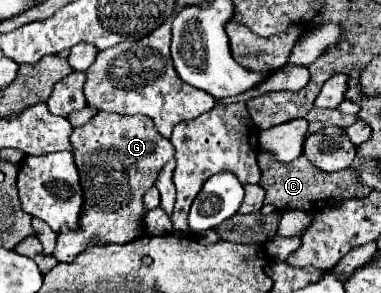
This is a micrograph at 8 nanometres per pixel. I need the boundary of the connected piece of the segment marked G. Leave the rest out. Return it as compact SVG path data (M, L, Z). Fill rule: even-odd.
M97 112L85 126L73 128L71 144L85 194L85 214L81 230L61 230L53 250L59 262L73 262L93 236L101 244L127 244L135 240L141 234L139 220L145 212L143 194L155 184L159 170L175 156L173 144L157 134L149 116Z

